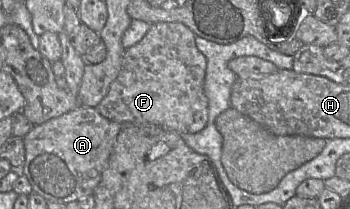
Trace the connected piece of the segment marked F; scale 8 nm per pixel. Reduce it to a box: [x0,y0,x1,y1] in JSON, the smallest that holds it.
[95,22,208,134]

